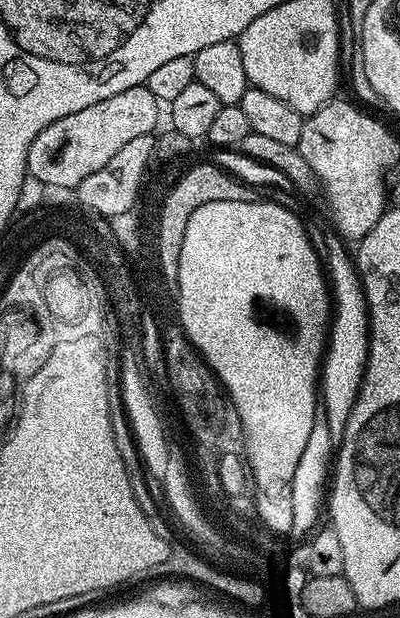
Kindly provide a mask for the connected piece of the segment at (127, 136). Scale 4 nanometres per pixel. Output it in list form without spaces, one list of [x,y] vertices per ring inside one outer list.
[[[145,85],[128,87],[128,91],[120,91],[120,95],[112,95],[108,99],[100,99],[100,103],[92,103],[92,107],[84,107],[84,111],[75,111],[73,115],[64,115],[64,119],[56,119],[56,123],[48,123],[44,131],[32,139],[32,147],[28,147],[26,172],[29,176],[40,179],[51,190],[77,190],[78,184],[92,171],[100,171],[120,147],[126,146],[139,135],[151,135],[159,128],[158,109],[160,103],[148,91]]]

